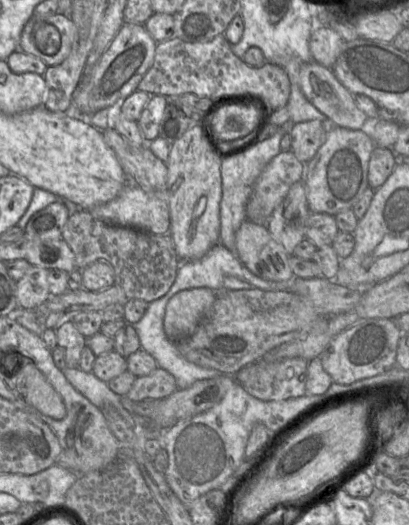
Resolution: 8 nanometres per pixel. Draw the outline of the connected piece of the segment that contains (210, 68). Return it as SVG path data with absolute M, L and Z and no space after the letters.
M224 34L207 42L185 42L177 37L157 43L154 62L137 87L150 95L175 97L185 93L210 98L211 101L225 96L253 97L272 111L287 105L291 84L286 71L273 63L251 67L231 50Z

